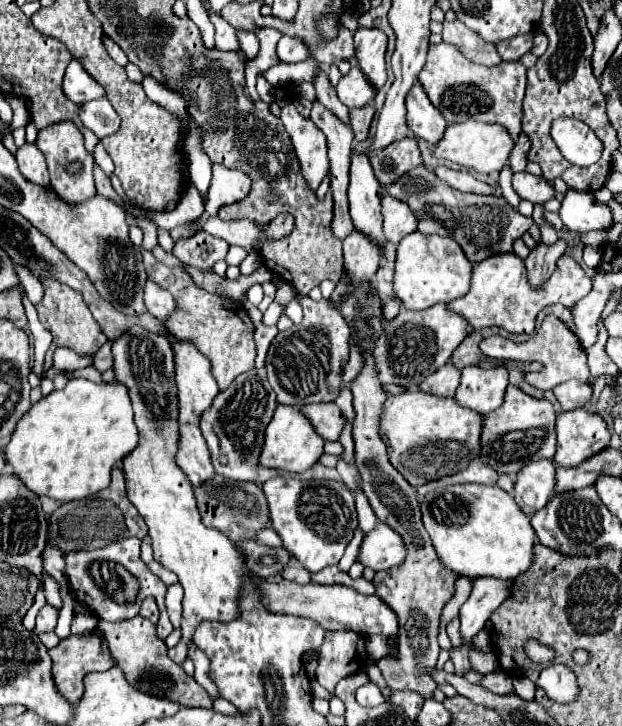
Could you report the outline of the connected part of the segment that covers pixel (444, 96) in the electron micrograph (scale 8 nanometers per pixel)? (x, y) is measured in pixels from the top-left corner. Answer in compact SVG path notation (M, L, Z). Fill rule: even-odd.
M439 43L429 47L427 63L419 73L419 83L423 85L427 97L433 107L441 111L447 123L459 123L465 119L483 121L483 123L499 123L511 135L515 147L509 155L509 165L513 171L525 171L525 153L529 151L529 139L521 131L521 101L525 95L525 77L527 69L521 61L503 61L495 67L477 65L449 43Z

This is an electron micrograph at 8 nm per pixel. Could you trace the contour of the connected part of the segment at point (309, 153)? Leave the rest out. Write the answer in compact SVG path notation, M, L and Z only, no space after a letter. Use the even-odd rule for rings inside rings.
M291 103L285 109L281 109L281 121L293 141L303 177L309 181L311 189L317 189L329 171L325 135L313 125L313 121L301 117Z

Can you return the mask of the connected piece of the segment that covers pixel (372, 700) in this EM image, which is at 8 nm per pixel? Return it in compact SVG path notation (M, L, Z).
M367 683L367 685L359 687L355 691L355 697L357 697L357 703L363 705L363 707L377 707L381 701L385 701L379 687L373 685L373 683Z

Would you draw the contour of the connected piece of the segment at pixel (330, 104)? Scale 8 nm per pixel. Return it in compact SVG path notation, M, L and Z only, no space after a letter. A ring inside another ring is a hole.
M319 69L319 71L317 71L317 75L313 77L313 87L315 87L315 91L317 91L317 99L319 99L327 109L331 109L337 117L341 117L341 121L347 123L349 109L345 109L345 105L341 105L341 101L337 101L335 87L329 83L325 69Z

